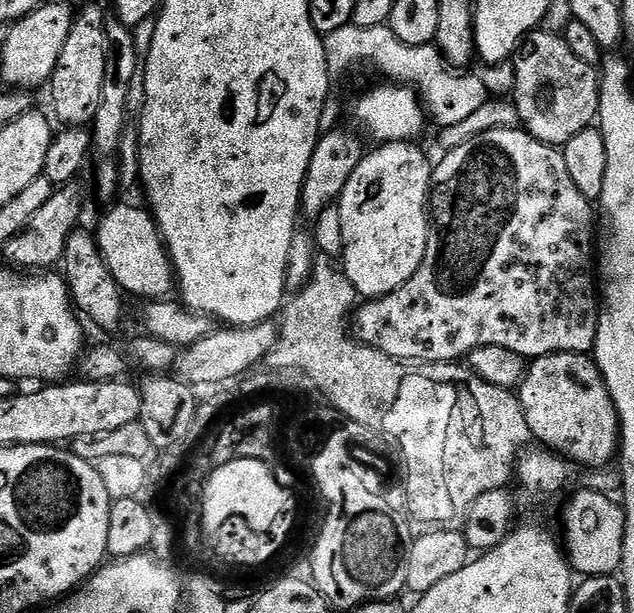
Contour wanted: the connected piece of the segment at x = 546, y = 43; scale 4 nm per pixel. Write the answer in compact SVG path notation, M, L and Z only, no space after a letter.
M543 30L529 32L515 60L516 81L510 100L518 110L523 131L543 144L563 146L580 131L593 127L600 111L600 76L593 65L572 53L563 35Z

